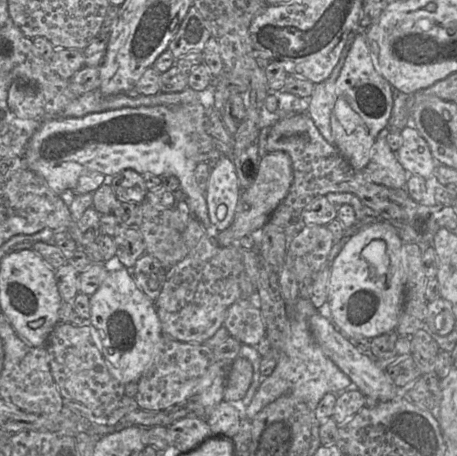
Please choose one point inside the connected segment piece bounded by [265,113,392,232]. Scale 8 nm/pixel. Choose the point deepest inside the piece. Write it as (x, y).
(318, 168)

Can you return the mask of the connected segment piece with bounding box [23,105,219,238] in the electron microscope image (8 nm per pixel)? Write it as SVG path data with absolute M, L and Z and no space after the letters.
M162 105L121 108L91 113L83 117L47 118L29 141L23 157L28 167L42 177L48 187L59 196L66 191L72 191L79 178L92 171L106 177L112 177L126 169L134 170L139 174L174 175L180 182L180 190L185 196L188 213L190 209L205 233L214 238L219 231L210 222L205 193L195 182L194 169L197 163L187 156L187 143L191 140L191 133L192 122L183 114L183 111Z

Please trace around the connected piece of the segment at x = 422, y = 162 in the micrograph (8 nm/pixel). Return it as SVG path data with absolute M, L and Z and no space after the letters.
M408 125L401 130L401 136L402 145L396 155L406 172L425 180L436 175L437 162L418 130L413 125Z

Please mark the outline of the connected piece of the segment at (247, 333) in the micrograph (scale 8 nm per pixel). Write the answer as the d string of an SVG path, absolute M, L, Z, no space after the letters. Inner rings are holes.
M238 298L228 309L223 326L241 344L256 346L265 336L265 324L256 302Z

